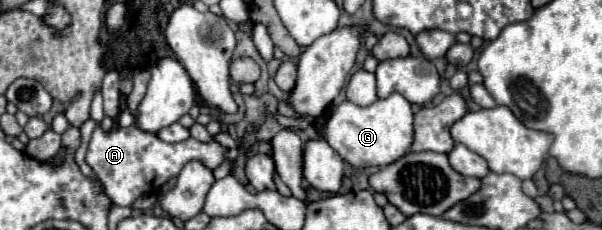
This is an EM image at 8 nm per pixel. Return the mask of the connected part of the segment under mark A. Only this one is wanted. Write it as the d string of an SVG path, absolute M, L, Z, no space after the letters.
M101 126L95 128L91 136L91 144L87 148L87 164L93 168L93 172L99 176L103 186L107 186L107 196L117 206L131 206L139 196L145 194L157 194L159 188L171 178L181 172L181 168L191 162L199 160L211 170L215 170L225 160L227 148L221 146L215 138L209 142L199 142L195 138L187 138L177 144L169 144L159 140L155 134L145 134L139 126L129 128L111 128L103 130Z

